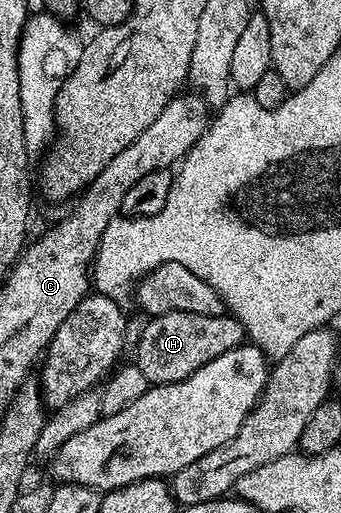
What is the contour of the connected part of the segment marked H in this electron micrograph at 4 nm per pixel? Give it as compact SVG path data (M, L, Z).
M166 312L149 317L147 321L136 342L134 365L142 368L146 380L153 386L186 380L198 372L198 368L222 356L222 352L230 352L246 338L243 323L227 313L198 316L194 312Z

